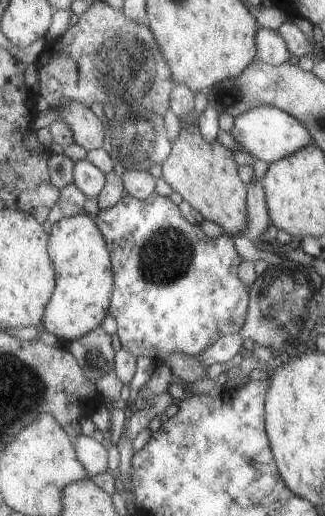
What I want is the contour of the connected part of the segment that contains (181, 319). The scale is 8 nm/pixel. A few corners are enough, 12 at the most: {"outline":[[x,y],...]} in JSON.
{"outline":[[170,197],[95,217],[135,358],[199,356],[247,322],[233,238]]}

